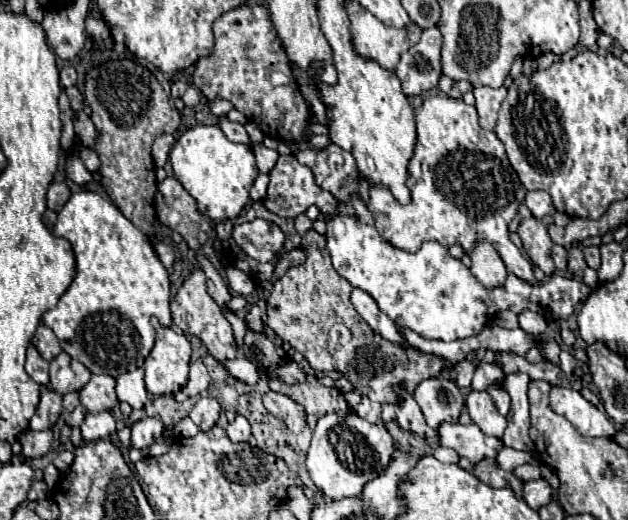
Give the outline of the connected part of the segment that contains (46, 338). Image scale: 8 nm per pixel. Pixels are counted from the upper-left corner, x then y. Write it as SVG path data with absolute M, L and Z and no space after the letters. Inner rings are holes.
M40 325L32 337L32 345L38 349L38 353L46 359L52 361L56 355L62 353L62 347L54 335L52 329L48 329L46 325Z

